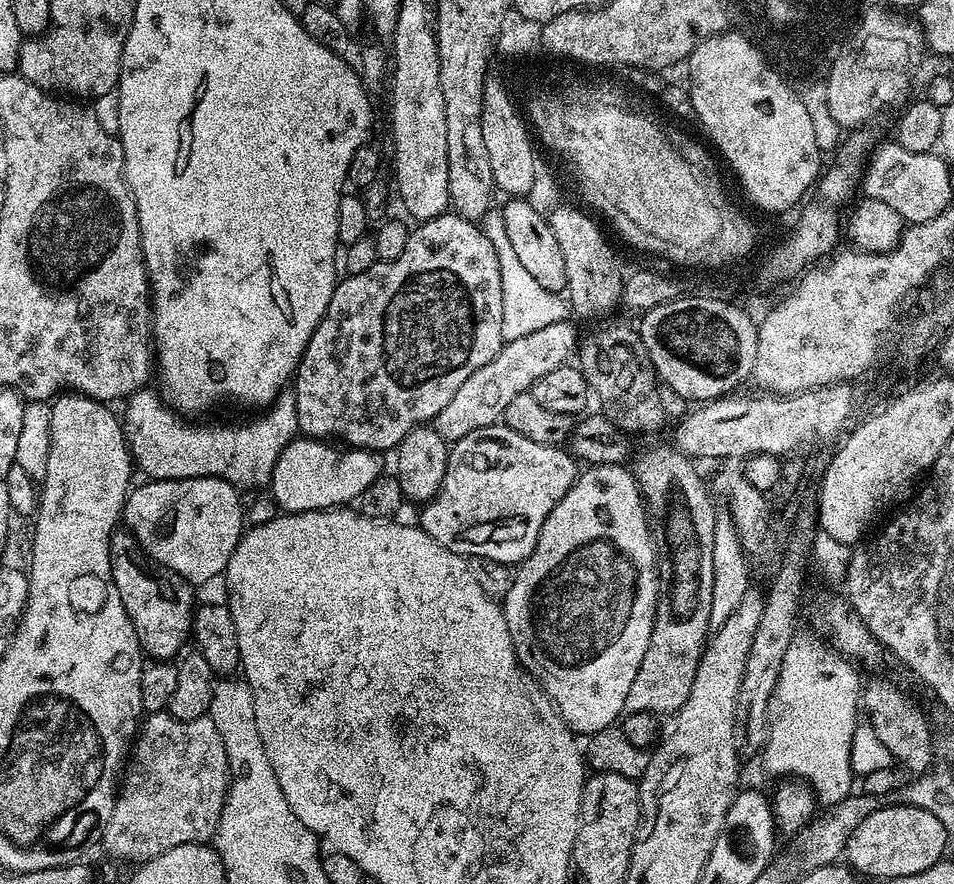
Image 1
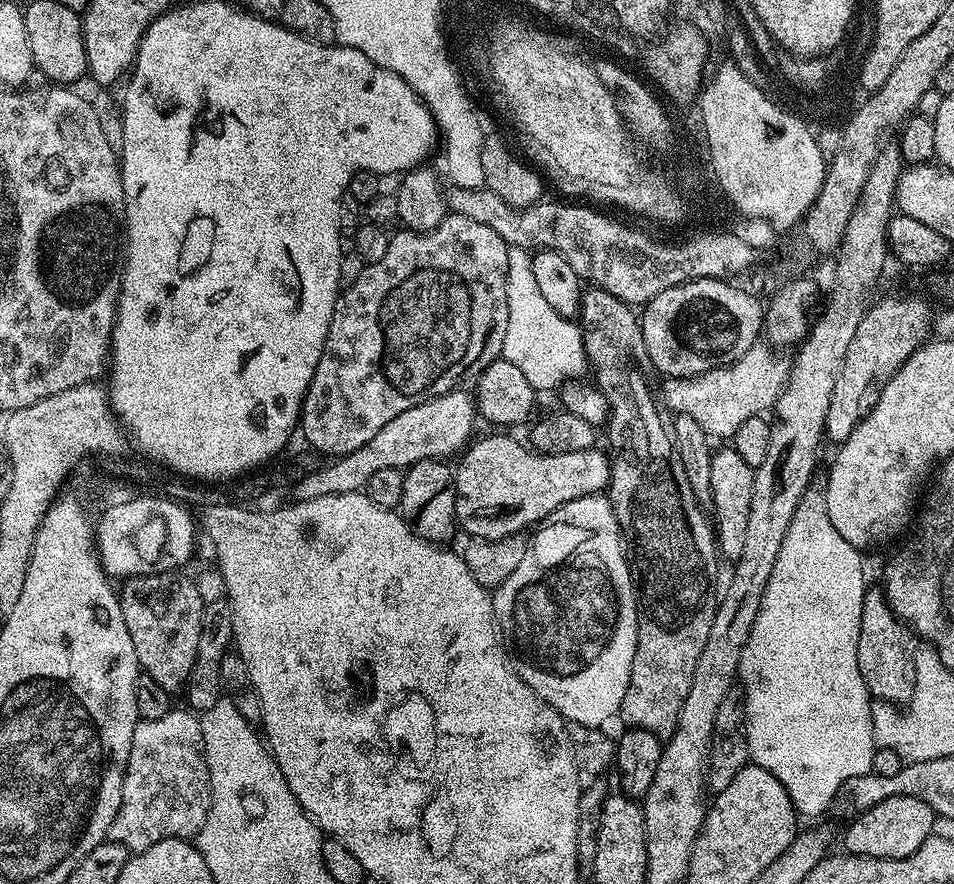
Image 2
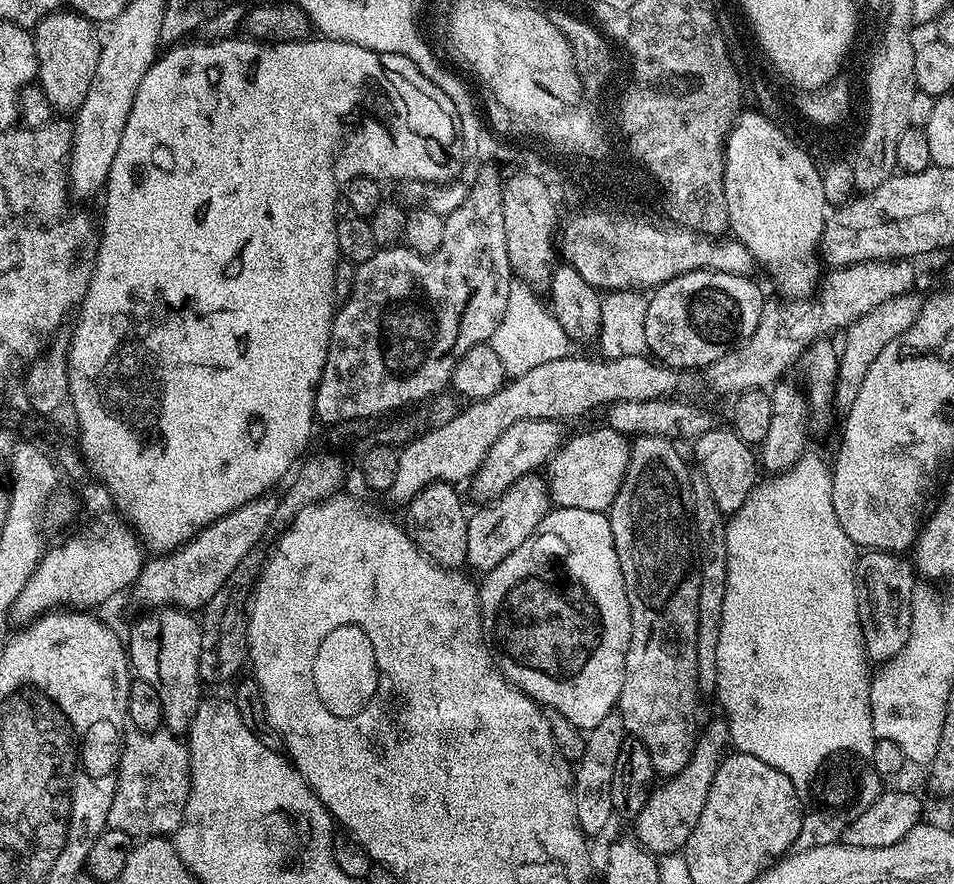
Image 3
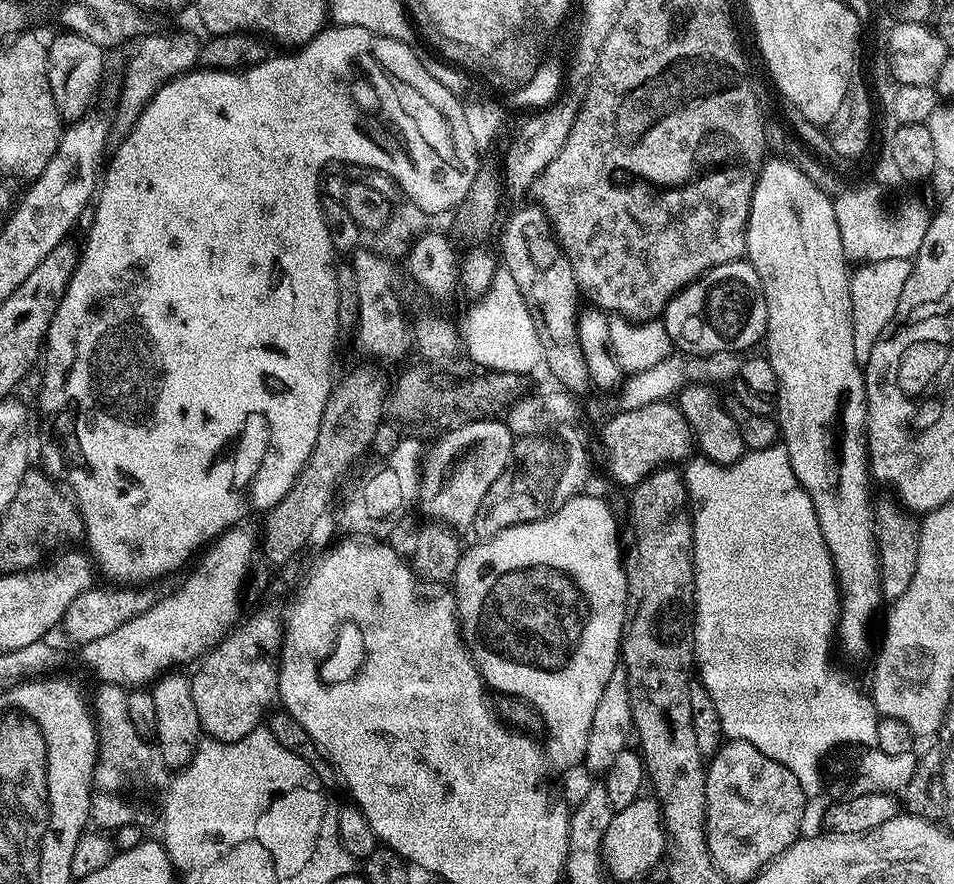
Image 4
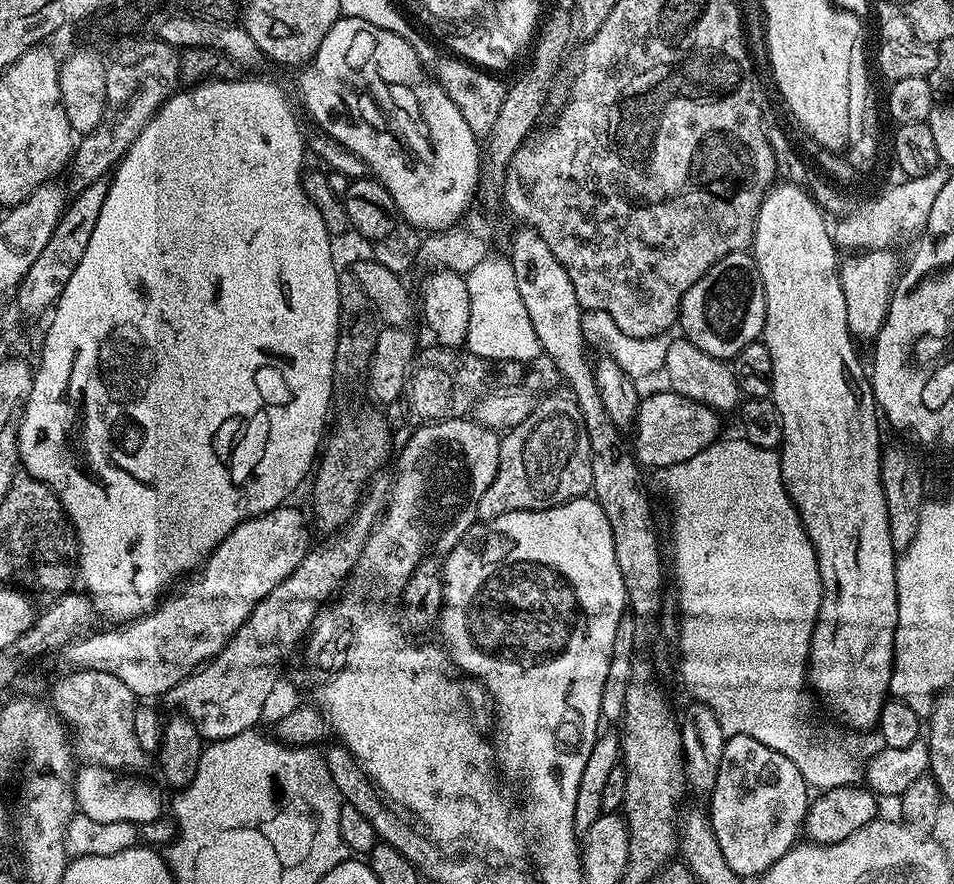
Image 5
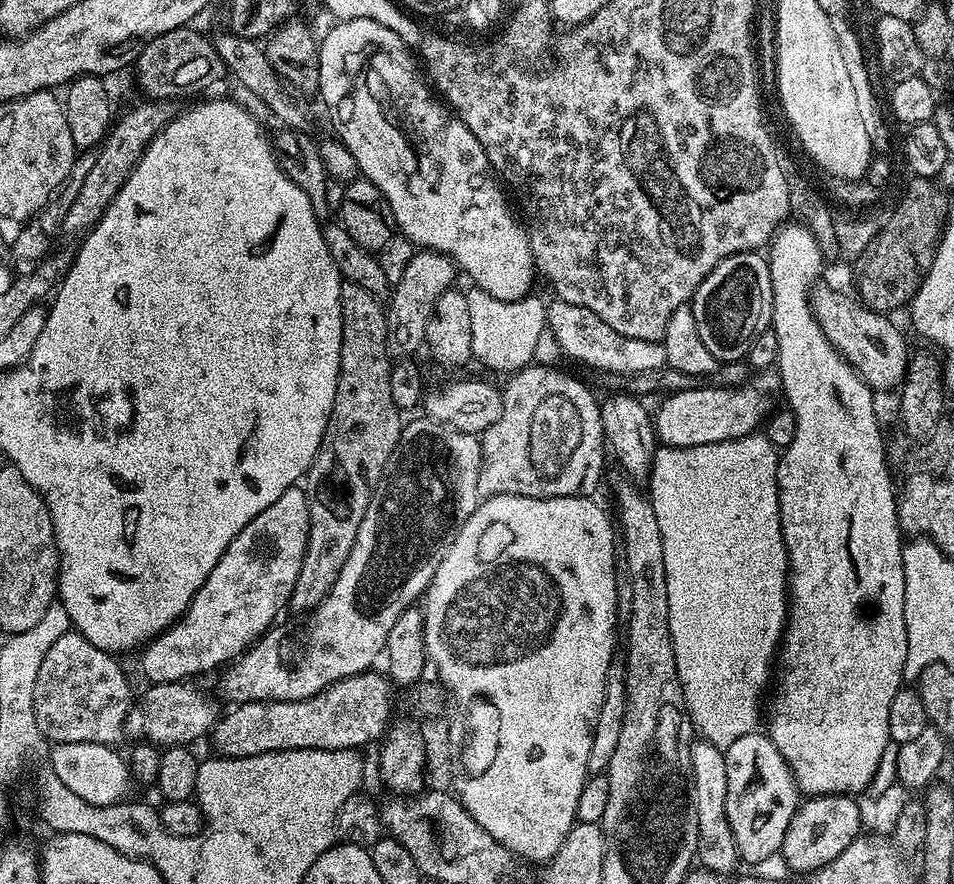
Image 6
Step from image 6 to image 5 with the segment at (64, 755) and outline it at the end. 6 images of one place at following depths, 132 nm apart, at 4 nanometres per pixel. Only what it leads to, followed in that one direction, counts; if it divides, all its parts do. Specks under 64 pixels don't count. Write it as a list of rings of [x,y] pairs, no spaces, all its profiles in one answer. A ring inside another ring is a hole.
[[[98,764],[83,765],[75,771],[73,788],[77,809],[81,815],[98,822],[130,821],[139,826],[161,819],[162,794],[152,782],[134,778],[132,774],[119,774],[115,769]]]

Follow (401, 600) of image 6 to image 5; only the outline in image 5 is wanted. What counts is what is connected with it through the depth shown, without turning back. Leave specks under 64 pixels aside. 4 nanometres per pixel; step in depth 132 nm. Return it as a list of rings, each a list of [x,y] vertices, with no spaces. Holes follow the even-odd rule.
[[[473,418],[442,419],[421,423],[419,427],[400,452],[392,497],[386,500],[386,507],[365,542],[358,565],[359,571],[364,571],[368,576],[377,572],[388,592],[399,593],[407,586],[414,570],[431,553],[428,551],[432,547],[436,547],[441,554],[447,554],[472,529],[478,520],[478,502],[482,494],[486,494],[490,482],[494,482],[500,465],[501,433],[480,425]]]

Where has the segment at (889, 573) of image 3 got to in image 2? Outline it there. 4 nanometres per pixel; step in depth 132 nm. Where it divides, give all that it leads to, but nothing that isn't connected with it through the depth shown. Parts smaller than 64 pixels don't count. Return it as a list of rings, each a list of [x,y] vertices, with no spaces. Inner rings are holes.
[[[865,591],[862,602],[862,622],[860,623],[860,637],[858,638],[858,670],[862,670],[862,678],[868,687],[869,697],[876,700],[887,700],[890,704],[897,706],[907,705],[914,690],[914,636],[911,631],[902,623],[899,616],[892,613],[888,605],[888,599],[883,591]]]

